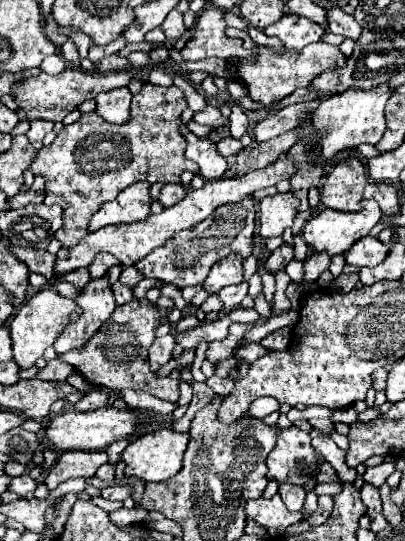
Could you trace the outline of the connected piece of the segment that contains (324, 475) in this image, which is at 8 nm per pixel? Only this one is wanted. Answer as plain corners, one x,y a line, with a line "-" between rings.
323,462
321,468
319,468
319,474
317,474
317,482
335,482
335,480
339,480
339,478
335,476
333,466
327,464
327,462

